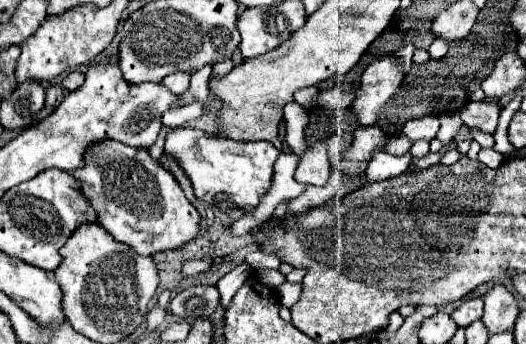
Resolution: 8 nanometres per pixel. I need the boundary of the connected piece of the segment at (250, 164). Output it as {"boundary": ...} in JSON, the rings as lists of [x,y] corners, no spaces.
{"boundary":[[[175,127],[165,137],[165,155],[171,157],[189,177],[197,199],[219,205],[223,211],[227,211],[259,205],[261,197],[271,187],[273,163],[279,157],[279,151],[267,141],[237,143],[227,137],[207,135],[201,129]]]}

